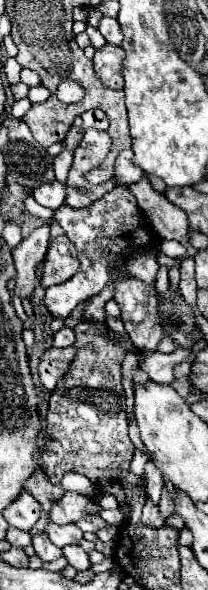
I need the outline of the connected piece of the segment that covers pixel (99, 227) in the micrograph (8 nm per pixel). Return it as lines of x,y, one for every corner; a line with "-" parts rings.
117,186
113,192
105,194
101,200
83,210
73,210
69,206
61,206
55,212
55,220
65,230
67,238
75,244
79,252
79,272
59,286
47,288
45,304
55,318
67,318
71,310
83,300
99,294
105,286
115,288
113,300
121,308
121,320
131,342
143,352
155,352
157,344
165,338
163,322
159,314
159,298
153,284
145,284
143,280
129,276
123,270
123,264
141,250
141,246
152,245
158,240
157,232
145,224
147,216
137,206
135,196
127,186

